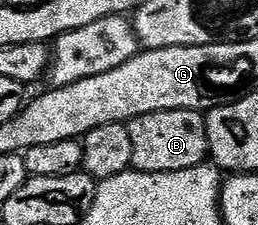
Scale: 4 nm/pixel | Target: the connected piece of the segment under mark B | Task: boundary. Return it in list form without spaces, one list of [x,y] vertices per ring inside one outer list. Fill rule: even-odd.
[[[196,110],[152,112],[128,123],[132,136],[132,166],[144,172],[180,172],[203,165],[210,153],[206,119]]]

